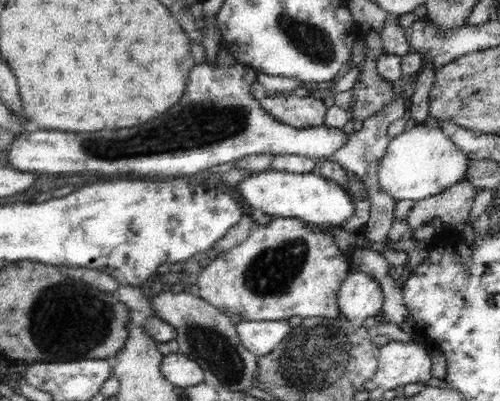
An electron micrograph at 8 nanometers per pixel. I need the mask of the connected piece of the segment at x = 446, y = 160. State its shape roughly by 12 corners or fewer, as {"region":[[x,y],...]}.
{"region":[[442,131],[390,139],[378,188],[413,202],[466,180],[468,157]]}

